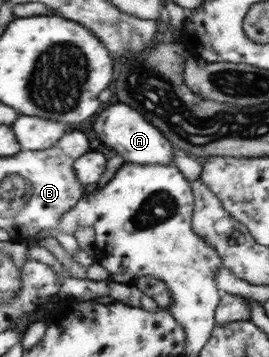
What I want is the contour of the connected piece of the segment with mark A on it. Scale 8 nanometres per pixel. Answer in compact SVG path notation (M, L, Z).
M113 104L109 108L105 106L103 112L96 115L93 130L97 138L111 146L121 158L125 158L125 162L139 165L169 165L173 161L175 153L165 135L139 112L125 104Z

